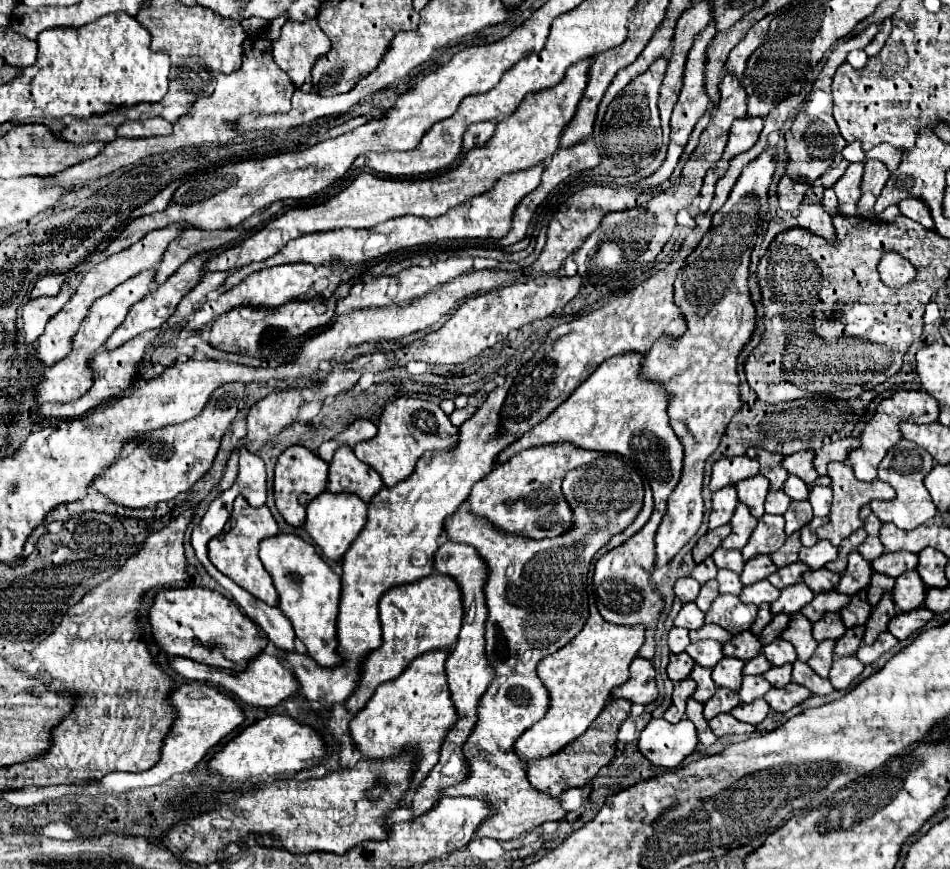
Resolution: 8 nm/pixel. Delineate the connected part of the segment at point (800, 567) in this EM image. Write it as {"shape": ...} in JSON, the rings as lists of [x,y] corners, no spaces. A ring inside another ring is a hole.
{"shape":[[[797,561],[797,563],[791,563],[791,565],[779,569],[777,573],[773,573],[773,575],[769,577],[769,581],[771,581],[777,589],[785,589],[785,587],[789,587],[789,585],[799,583],[801,577],[803,577],[803,573],[807,573],[807,571],[811,571],[811,569],[809,569],[807,565],[803,565],[801,561]]]}

